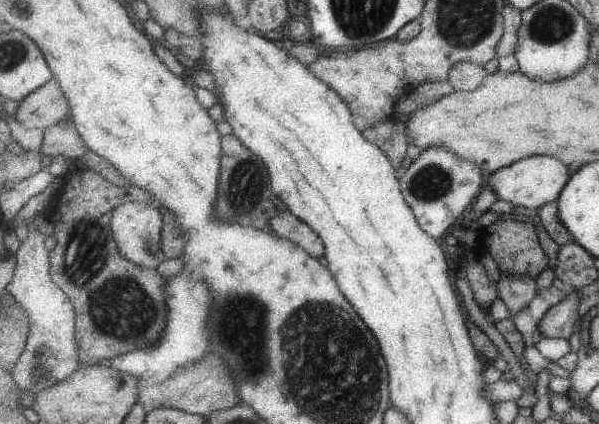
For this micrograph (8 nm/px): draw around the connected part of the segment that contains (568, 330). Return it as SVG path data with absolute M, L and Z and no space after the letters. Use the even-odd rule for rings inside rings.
M578 289L569 290L569 296L559 302L537 321L537 325L544 338L570 339L574 332L575 322L582 317L579 316L579 294Z

